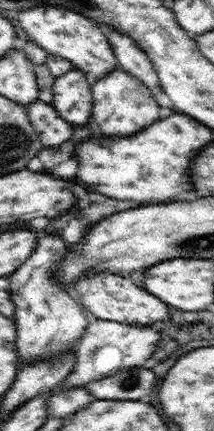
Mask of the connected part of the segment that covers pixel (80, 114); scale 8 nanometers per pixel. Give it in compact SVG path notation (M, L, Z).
M71 70L56 78L52 88L54 99L52 105L57 109L57 114L70 125L83 126L91 122L93 108L93 88L87 84L88 80L81 70Z

